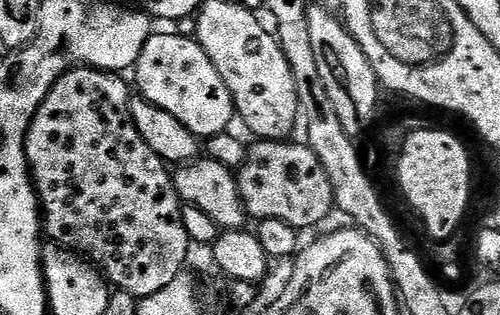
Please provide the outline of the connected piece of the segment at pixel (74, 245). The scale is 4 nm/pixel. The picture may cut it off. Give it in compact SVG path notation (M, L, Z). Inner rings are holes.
M84 66L71 68L68 72L64 72L55 82L55 86L51 86L47 98L41 103L35 118L29 123L29 129L25 135L25 157L29 163L29 174L33 178L33 187L37 189L44 235L52 243L76 252L78 256L100 269L106 281L116 291L126 292L136 298L144 298L151 294L159 294L159 290L163 290L163 286L175 282L175 278L186 271L185 259L189 256L191 241L187 234L187 226L183 226L183 214L181 213L183 202L177 196L170 169L165 161L159 158L159 154L155 154L155 150L151 150L151 146L147 146L147 142L143 142L143 138L135 126L129 105L131 84L130 81L128 84L124 80L125 78L124 75L116 72L104 72L102 68L86 68Z

